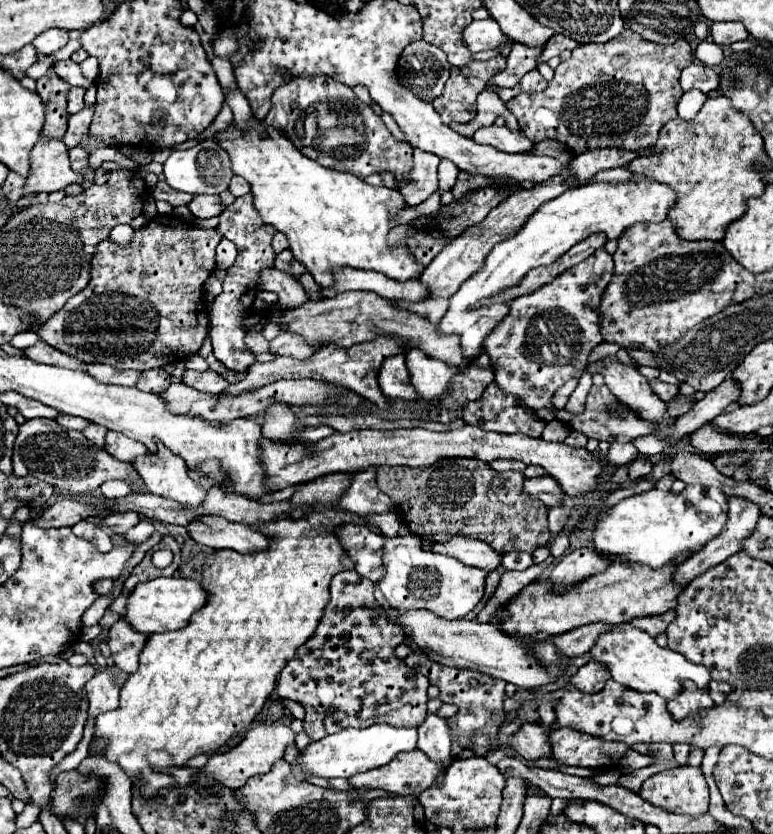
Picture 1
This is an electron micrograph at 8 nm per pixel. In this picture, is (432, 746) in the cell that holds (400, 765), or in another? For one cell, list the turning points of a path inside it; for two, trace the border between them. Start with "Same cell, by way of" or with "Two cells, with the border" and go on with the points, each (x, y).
Two cells, with the border (417, 747), (429, 757), (429, 760), (442, 766), (441, 773), (435, 778), (434, 785)

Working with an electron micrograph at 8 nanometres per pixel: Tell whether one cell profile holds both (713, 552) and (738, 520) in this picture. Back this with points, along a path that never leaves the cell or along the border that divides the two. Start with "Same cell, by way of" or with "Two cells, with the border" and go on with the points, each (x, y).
Same cell, by way of (711, 551)

